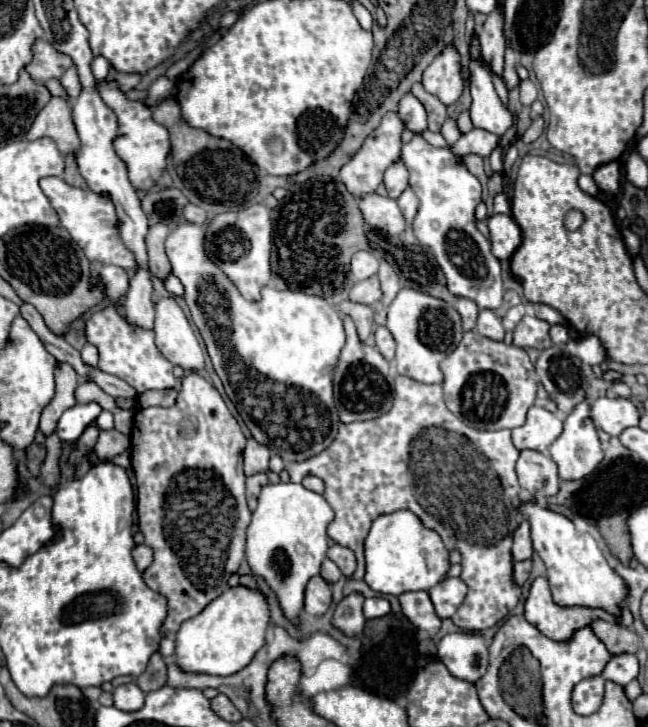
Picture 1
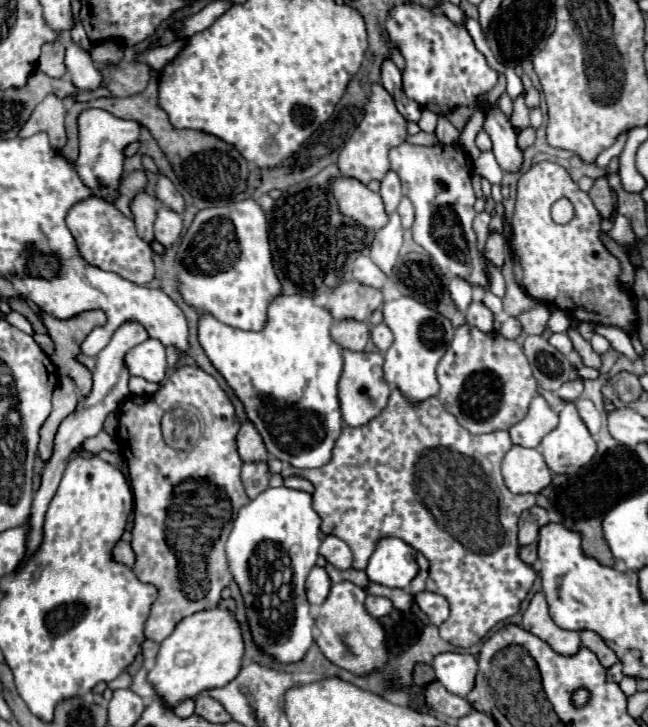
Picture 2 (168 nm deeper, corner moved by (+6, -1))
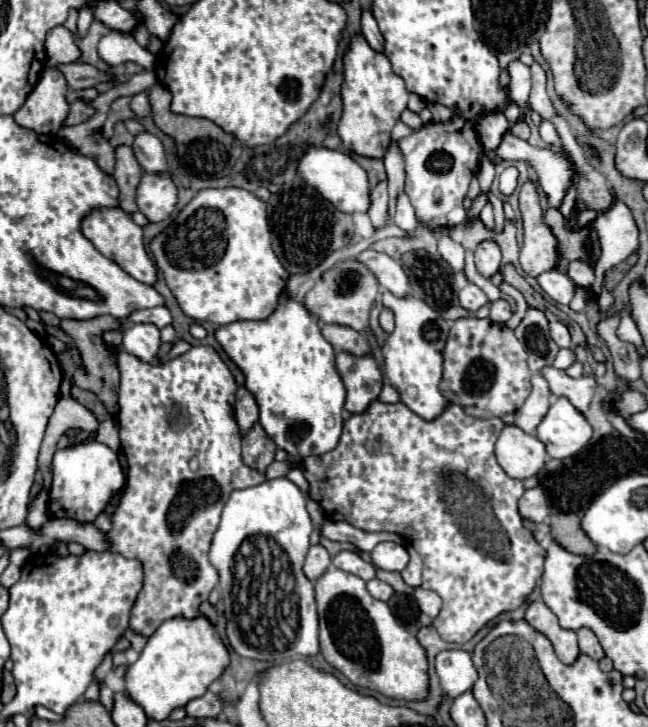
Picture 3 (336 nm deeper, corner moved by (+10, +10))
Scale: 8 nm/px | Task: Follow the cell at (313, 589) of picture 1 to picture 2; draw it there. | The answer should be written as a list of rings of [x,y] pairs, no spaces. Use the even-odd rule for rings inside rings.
[[[314,567],[306,579],[306,593],[308,593],[308,601],[314,605],[320,605],[330,591],[330,577],[326,573],[324,567]]]

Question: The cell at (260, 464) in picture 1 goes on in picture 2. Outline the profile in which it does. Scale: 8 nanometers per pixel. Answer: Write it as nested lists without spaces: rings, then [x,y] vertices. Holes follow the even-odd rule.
[[[244,421],[238,431],[238,453],[242,461],[266,461],[268,459],[264,441],[260,439],[260,433],[250,421]]]

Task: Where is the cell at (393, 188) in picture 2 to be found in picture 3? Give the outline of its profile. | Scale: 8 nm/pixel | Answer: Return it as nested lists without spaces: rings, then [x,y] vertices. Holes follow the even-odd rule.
[[[382,180],[370,192],[372,206],[368,210],[368,216],[374,224],[374,228],[382,228],[386,224],[386,214],[388,214],[388,190],[386,190],[386,186],[388,186],[388,182]]]

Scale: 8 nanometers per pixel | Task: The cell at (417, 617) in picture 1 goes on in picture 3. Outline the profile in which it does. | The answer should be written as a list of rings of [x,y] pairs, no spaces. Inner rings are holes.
[[[340,552],[340,554],[336,554],[336,556],[332,558],[332,564],[334,564],[336,568],[340,568],[340,570],[346,570],[346,572],[350,572],[350,574],[366,580],[366,582],[372,580],[372,578],[376,578],[376,568],[374,568],[370,562],[362,560],[362,558],[360,558],[358,554],[354,554],[354,552]]]

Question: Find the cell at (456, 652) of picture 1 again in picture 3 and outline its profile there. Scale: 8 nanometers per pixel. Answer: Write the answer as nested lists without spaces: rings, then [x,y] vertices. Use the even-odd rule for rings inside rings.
[[[444,650],[436,656],[436,674],[440,678],[442,690],[456,698],[462,692],[470,690],[478,678],[478,672],[472,664],[472,654],[466,650]]]

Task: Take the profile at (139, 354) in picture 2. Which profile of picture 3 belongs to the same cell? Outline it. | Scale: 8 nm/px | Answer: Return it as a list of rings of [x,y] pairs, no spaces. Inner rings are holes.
[[[134,324],[124,332],[122,348],[142,362],[154,362],[160,350],[160,330],[154,324]]]

